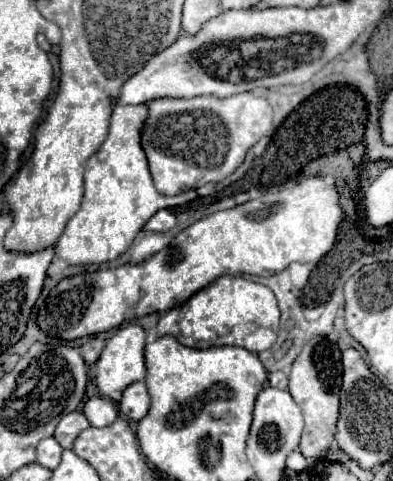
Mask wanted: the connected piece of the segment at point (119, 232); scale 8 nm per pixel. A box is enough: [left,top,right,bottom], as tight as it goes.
[55,103,198,265]

